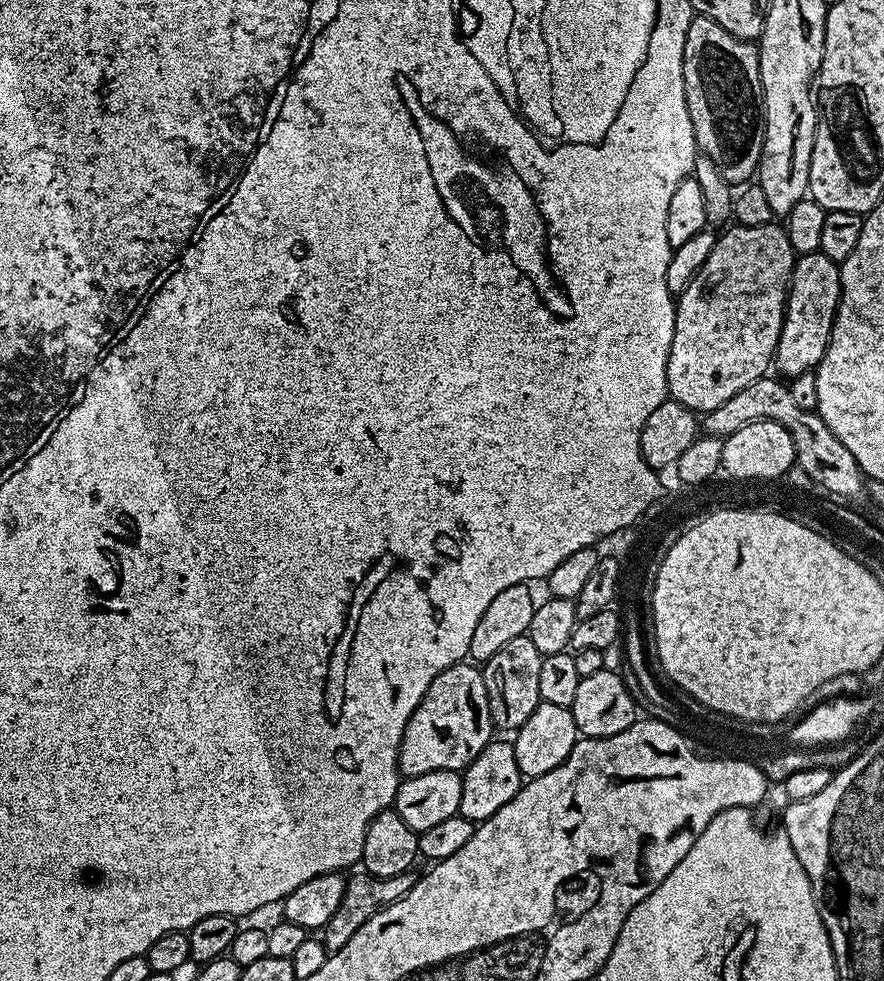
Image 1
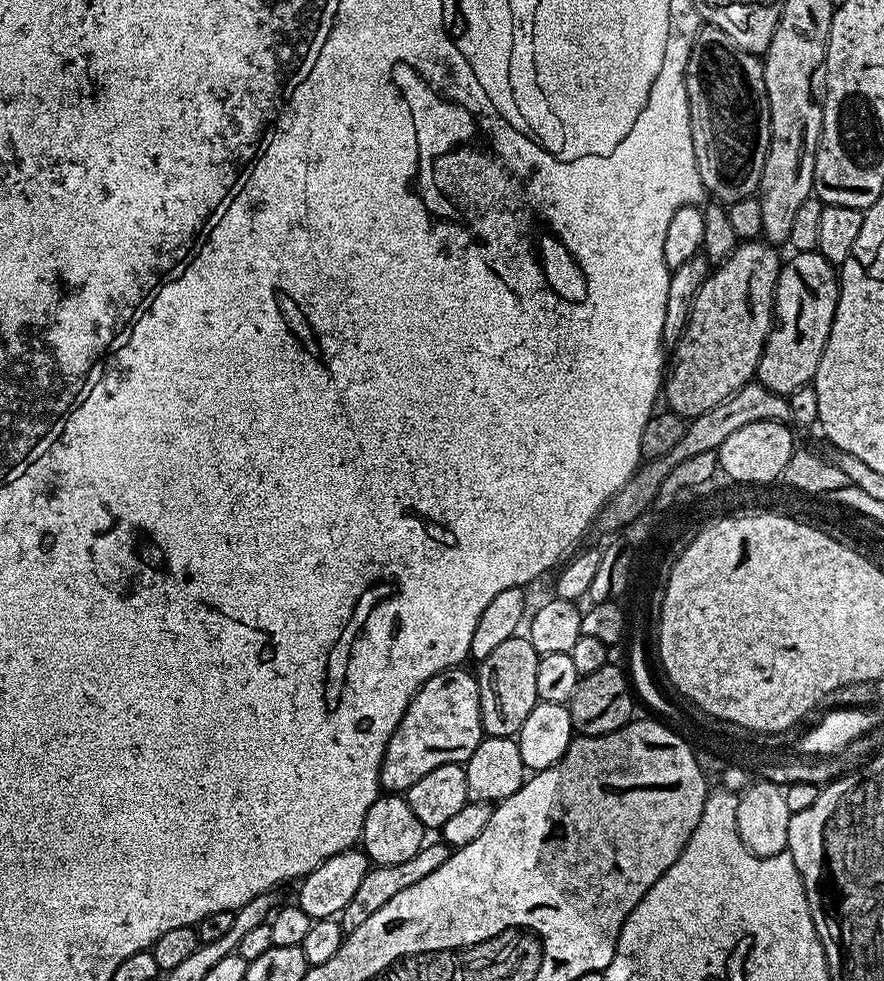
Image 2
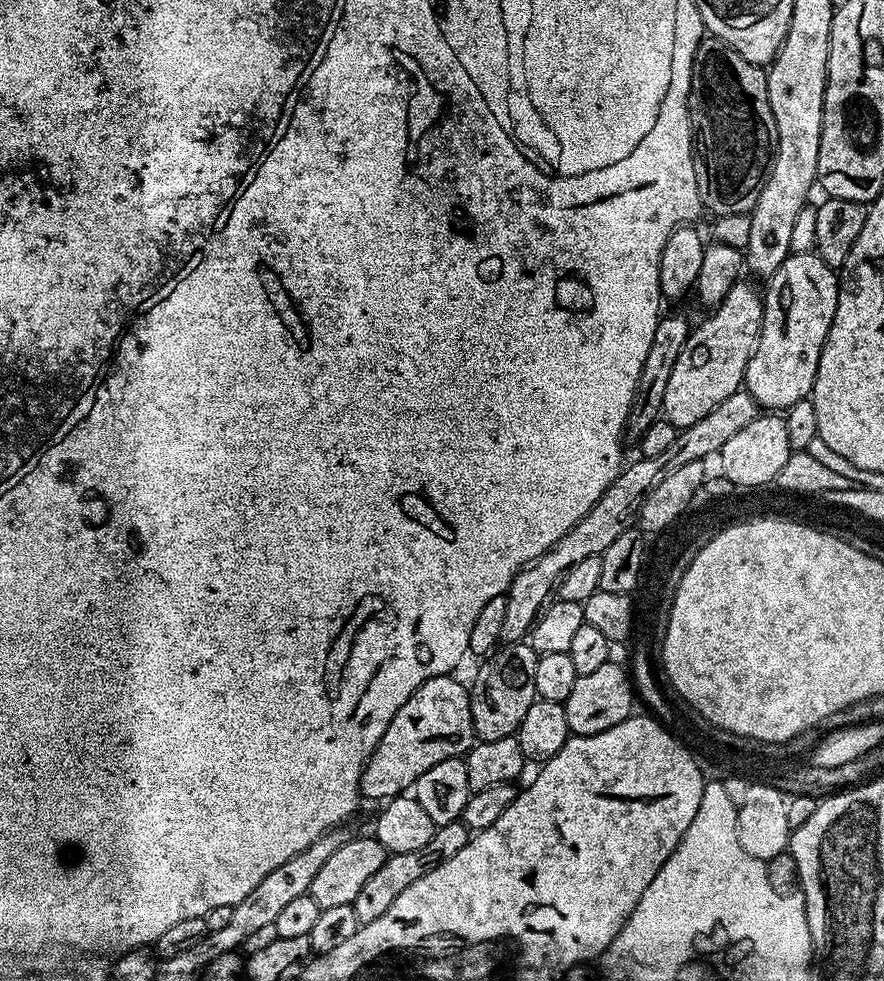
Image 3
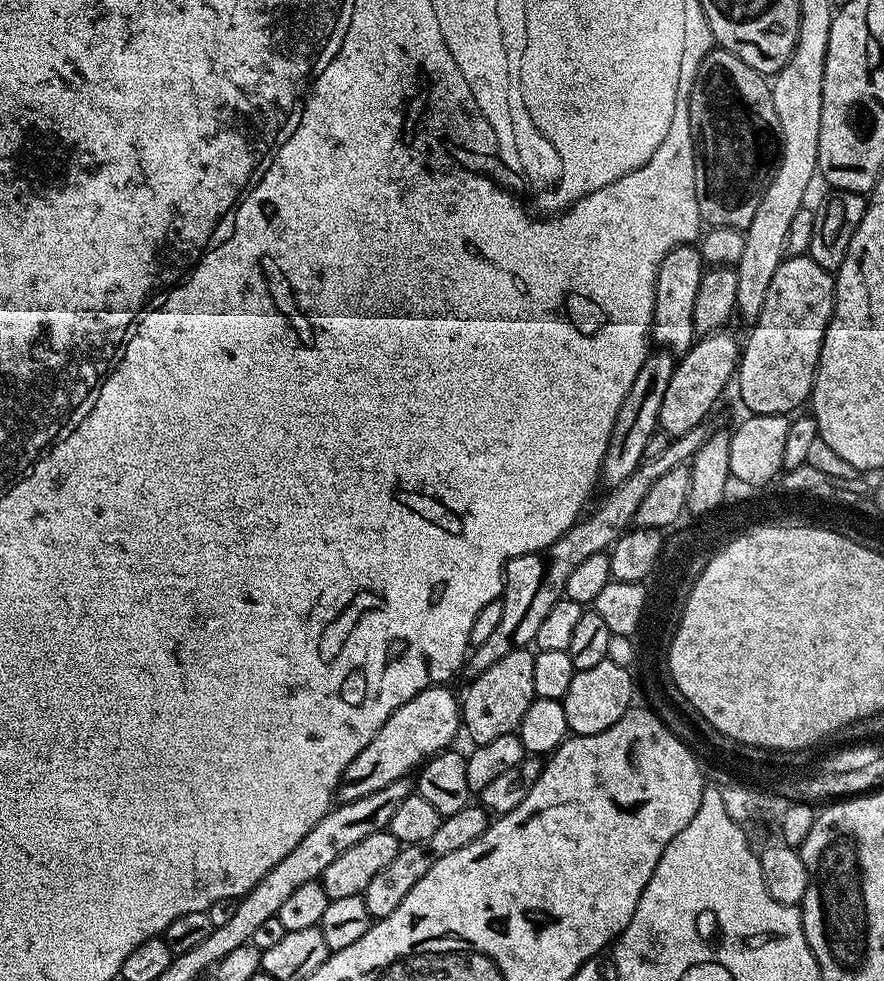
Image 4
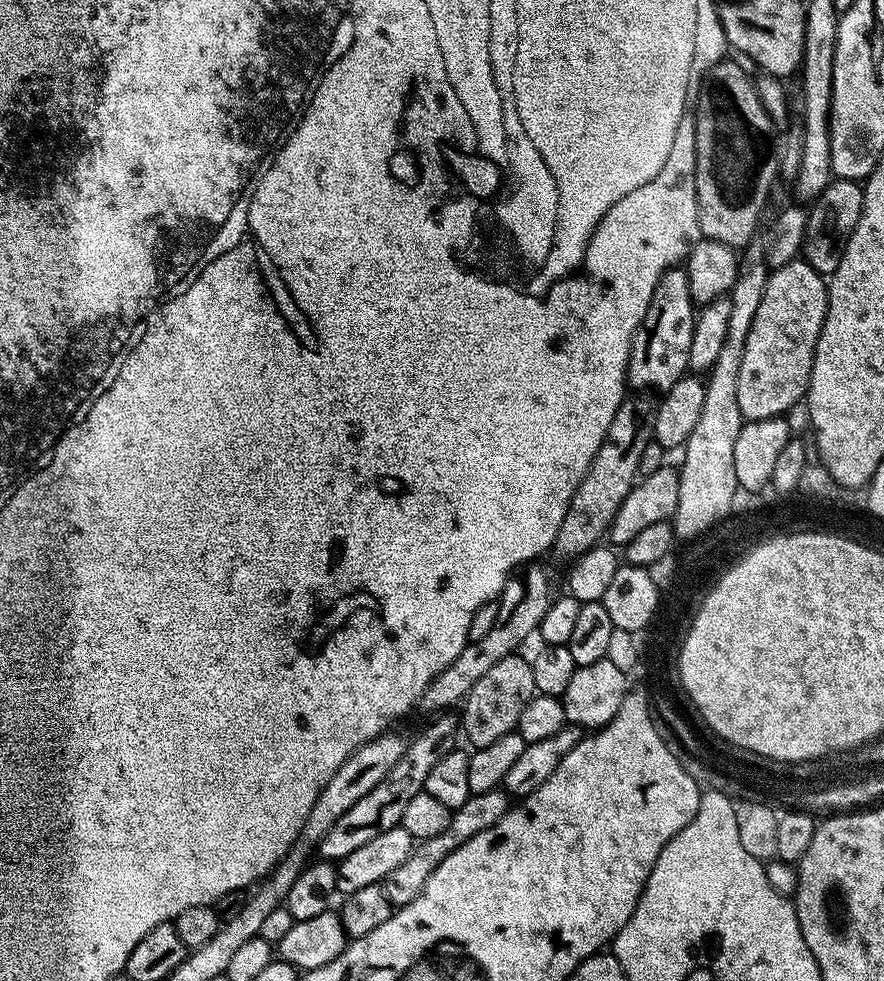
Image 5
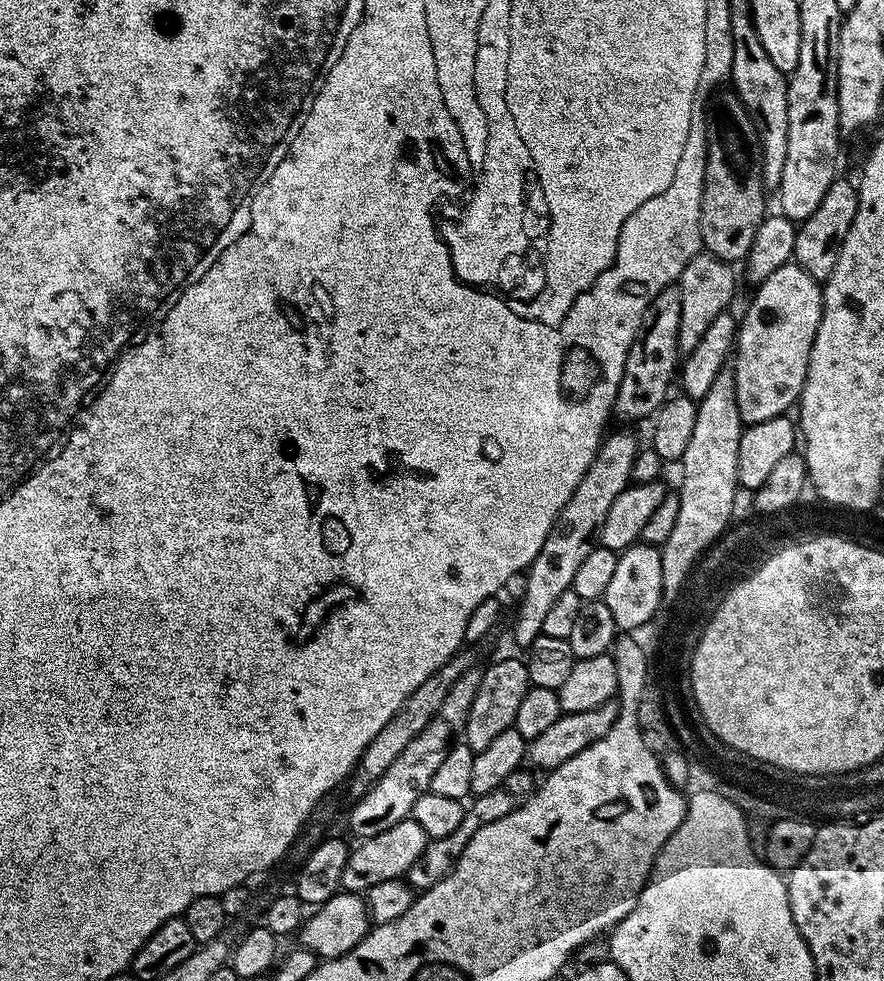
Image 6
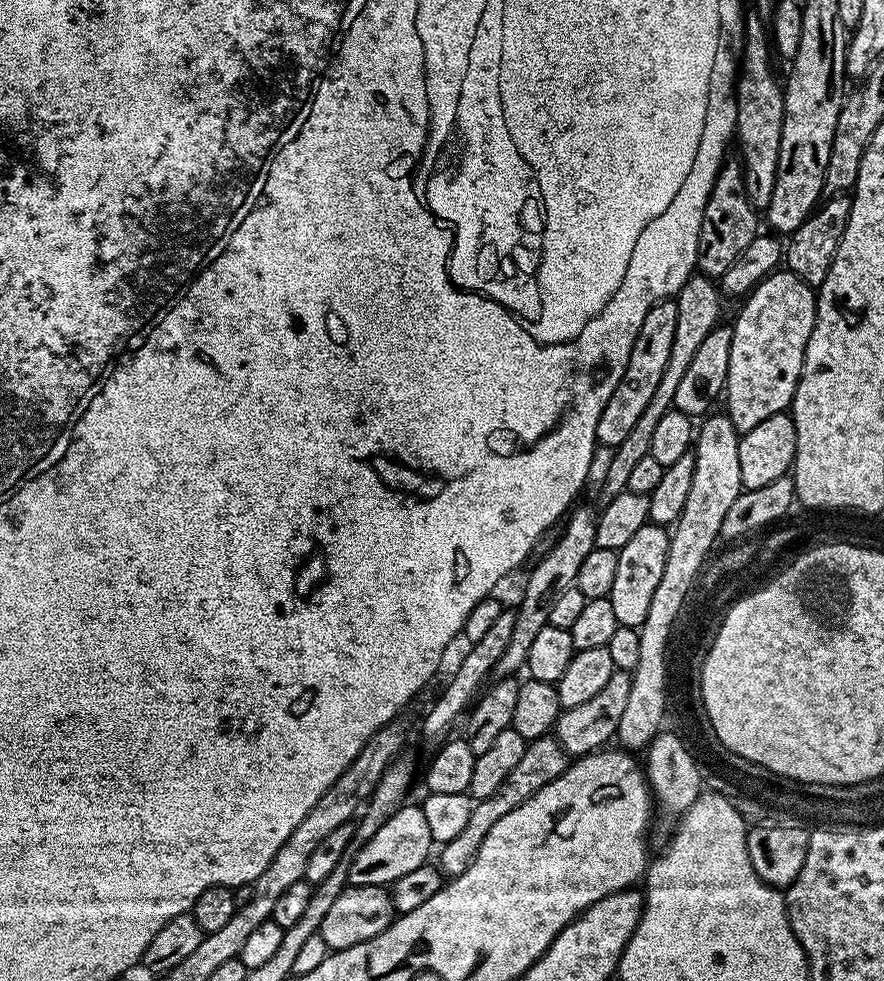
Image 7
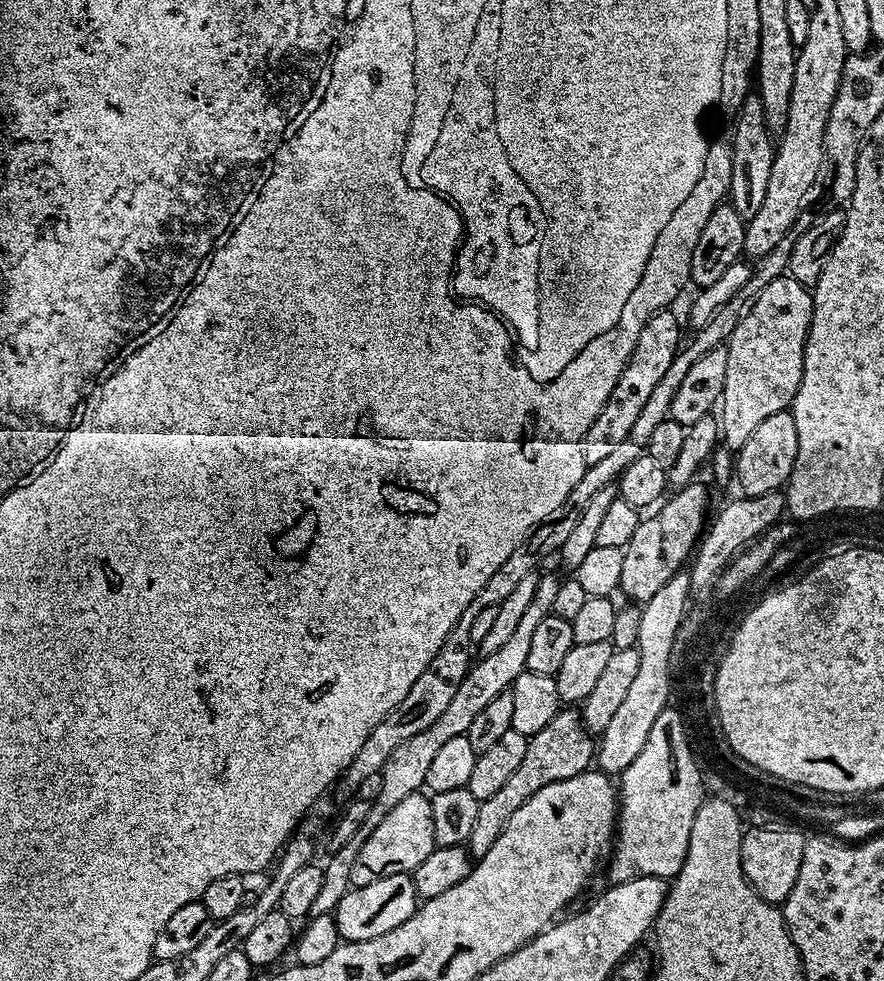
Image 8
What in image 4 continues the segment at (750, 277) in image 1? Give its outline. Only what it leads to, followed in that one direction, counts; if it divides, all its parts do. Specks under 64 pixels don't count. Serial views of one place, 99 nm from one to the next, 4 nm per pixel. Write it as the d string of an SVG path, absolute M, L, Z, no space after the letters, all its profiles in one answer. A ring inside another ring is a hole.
M728 330L712 333L710 336L697 339L687 352L683 353L676 361L674 374L670 374L670 383L662 397L662 410L660 411L659 431L664 432L669 438L675 438L694 430L694 426L705 423L712 412L712 407L720 400L720 395L728 388L728 383L733 383L738 372L740 353L742 351L741 341L735 340Z

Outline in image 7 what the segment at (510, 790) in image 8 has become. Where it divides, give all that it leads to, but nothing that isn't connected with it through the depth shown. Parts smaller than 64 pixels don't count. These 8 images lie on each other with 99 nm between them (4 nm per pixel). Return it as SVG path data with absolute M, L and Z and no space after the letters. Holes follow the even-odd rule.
M555 735L540 736L531 741L526 754L522 754L522 759L518 761L518 766L514 766L514 771L506 777L506 782L502 782L502 786L498 786L498 790L494 790L494 794L490 798L475 801L466 827L439 849L438 867L441 873L448 878L466 874L466 870L470 870L470 866L478 858L478 850L482 850L482 842L486 839L486 834L490 834L490 829L501 818L506 818L506 814L510 814L510 810L518 810L518 806L522 806L522 802L526 802L534 794L538 794L538 790L542 790L542 786L554 782L568 769L569 763L570 757L564 747L557 742Z

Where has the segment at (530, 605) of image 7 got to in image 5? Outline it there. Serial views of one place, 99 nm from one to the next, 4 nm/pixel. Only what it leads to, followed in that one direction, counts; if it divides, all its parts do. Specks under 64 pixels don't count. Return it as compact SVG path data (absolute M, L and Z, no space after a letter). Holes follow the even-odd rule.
M625 399L620 409L613 412L610 430L606 430L606 438L598 454L594 454L594 462L590 462L578 490L574 490L574 498L570 498L562 526L558 526L554 545L558 559L571 562L605 539L608 527L614 522L614 514L618 514L618 506L622 506L626 494L630 494L638 479L639 459L647 444L654 440L653 426L653 409L647 408L640 400Z

